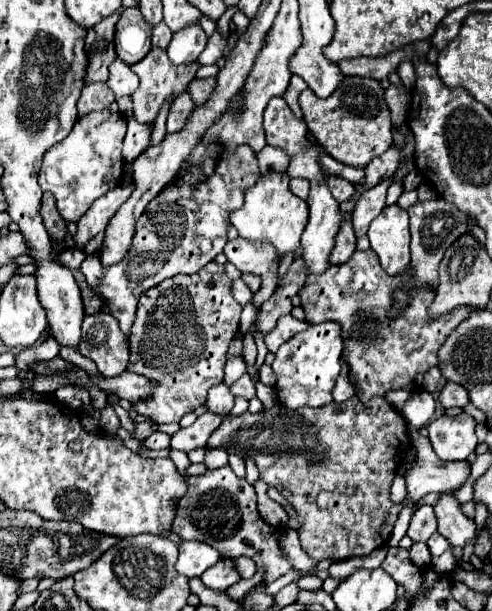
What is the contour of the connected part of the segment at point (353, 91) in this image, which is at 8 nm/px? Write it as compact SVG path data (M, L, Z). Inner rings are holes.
M345 78L329 98L317 98L309 88L299 96L303 120L321 144L321 148L335 160L363 168L367 160L383 154L393 144L391 112L385 102L385 88L371 78Z

